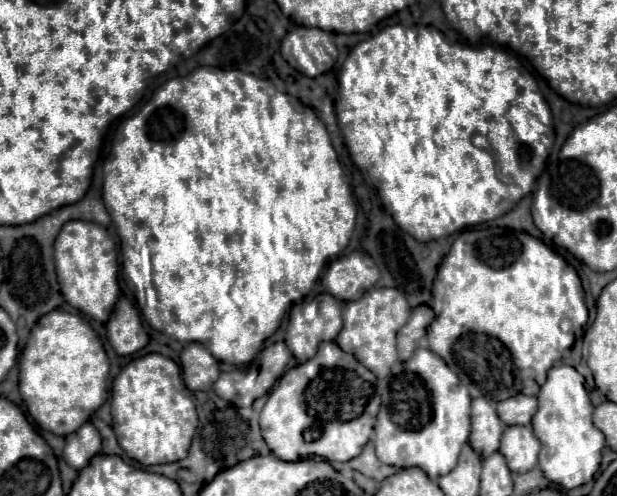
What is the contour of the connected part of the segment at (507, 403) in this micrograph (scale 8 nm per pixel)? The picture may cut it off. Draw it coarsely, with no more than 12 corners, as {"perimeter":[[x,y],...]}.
{"perimeter":[[518,394],[496,406],[504,424],[530,426],[536,398]]}

